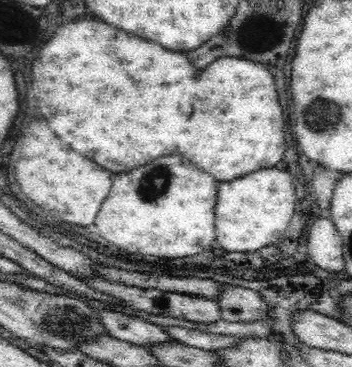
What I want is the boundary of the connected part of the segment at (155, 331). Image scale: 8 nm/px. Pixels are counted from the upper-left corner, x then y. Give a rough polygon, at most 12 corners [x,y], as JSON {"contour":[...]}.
{"contour":[[107,309],[99,321],[112,338],[141,346],[171,340],[158,324]]}

